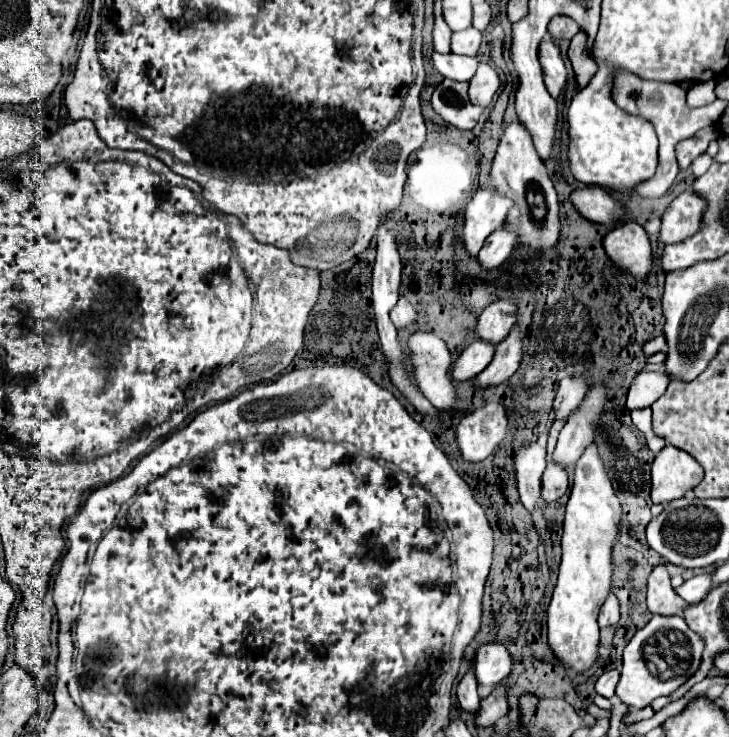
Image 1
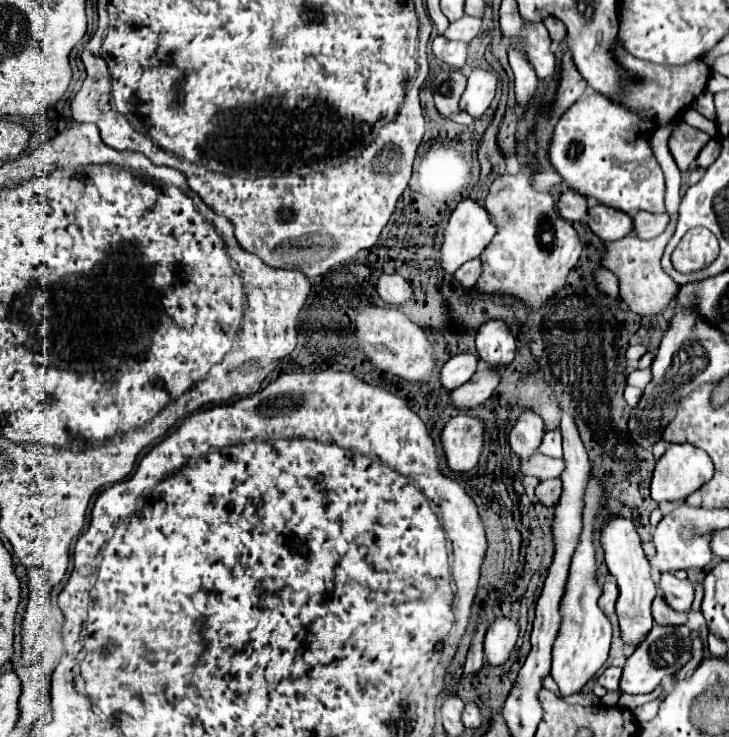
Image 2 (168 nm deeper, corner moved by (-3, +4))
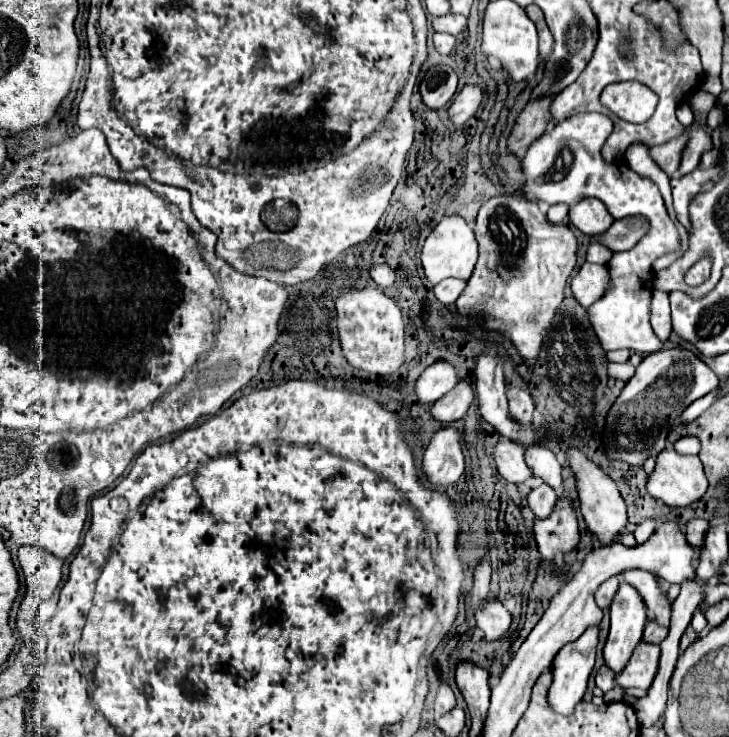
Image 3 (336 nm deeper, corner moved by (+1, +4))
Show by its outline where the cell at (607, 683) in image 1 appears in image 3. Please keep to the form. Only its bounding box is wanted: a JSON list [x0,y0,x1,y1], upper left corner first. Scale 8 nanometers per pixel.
[596,666,614,694]

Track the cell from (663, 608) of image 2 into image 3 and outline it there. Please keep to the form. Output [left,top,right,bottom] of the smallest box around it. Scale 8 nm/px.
[644,618,668,644]

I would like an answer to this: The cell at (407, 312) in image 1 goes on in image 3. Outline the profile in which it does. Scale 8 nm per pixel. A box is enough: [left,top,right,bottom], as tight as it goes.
[370,264,396,288]

